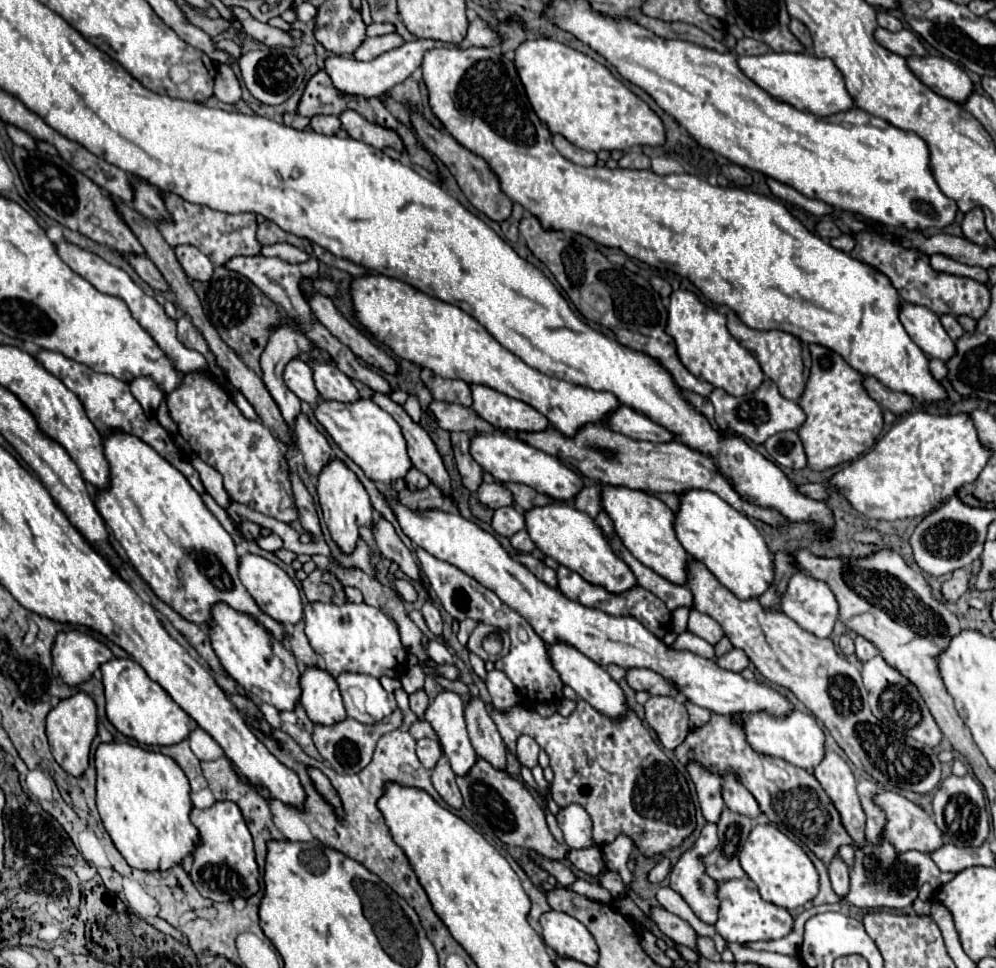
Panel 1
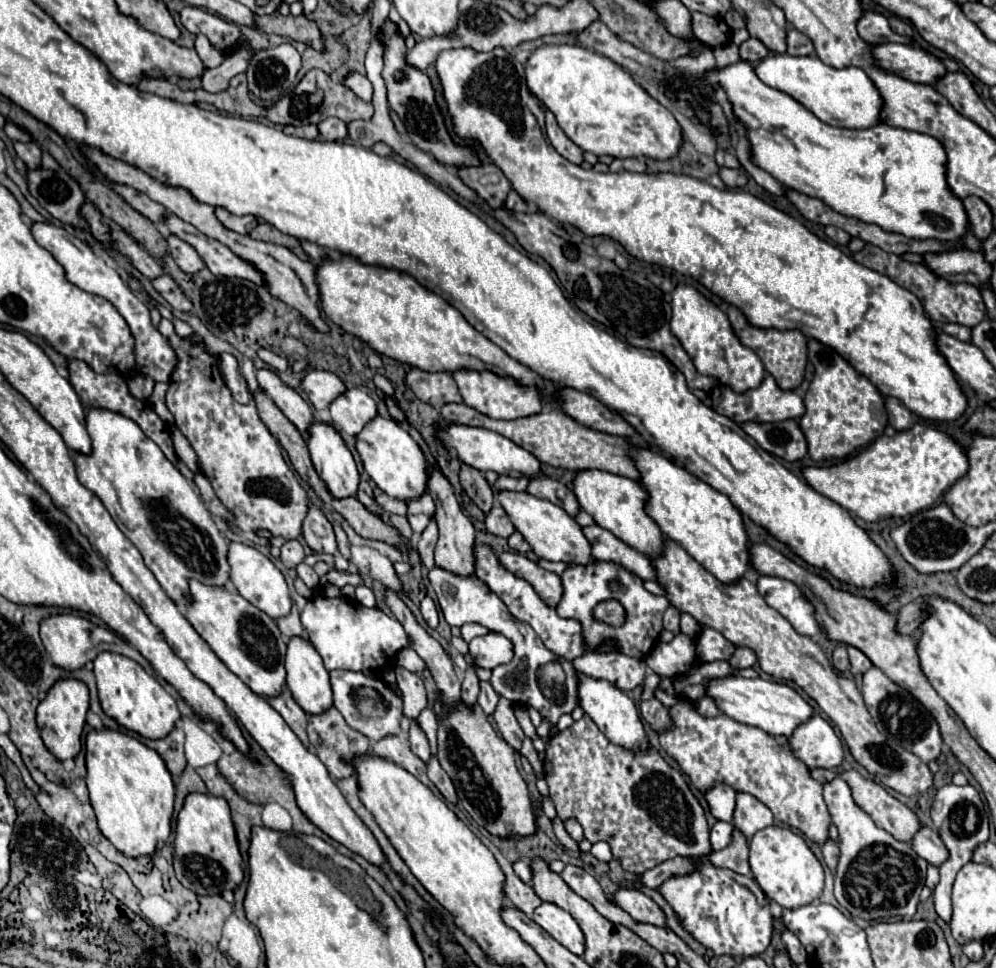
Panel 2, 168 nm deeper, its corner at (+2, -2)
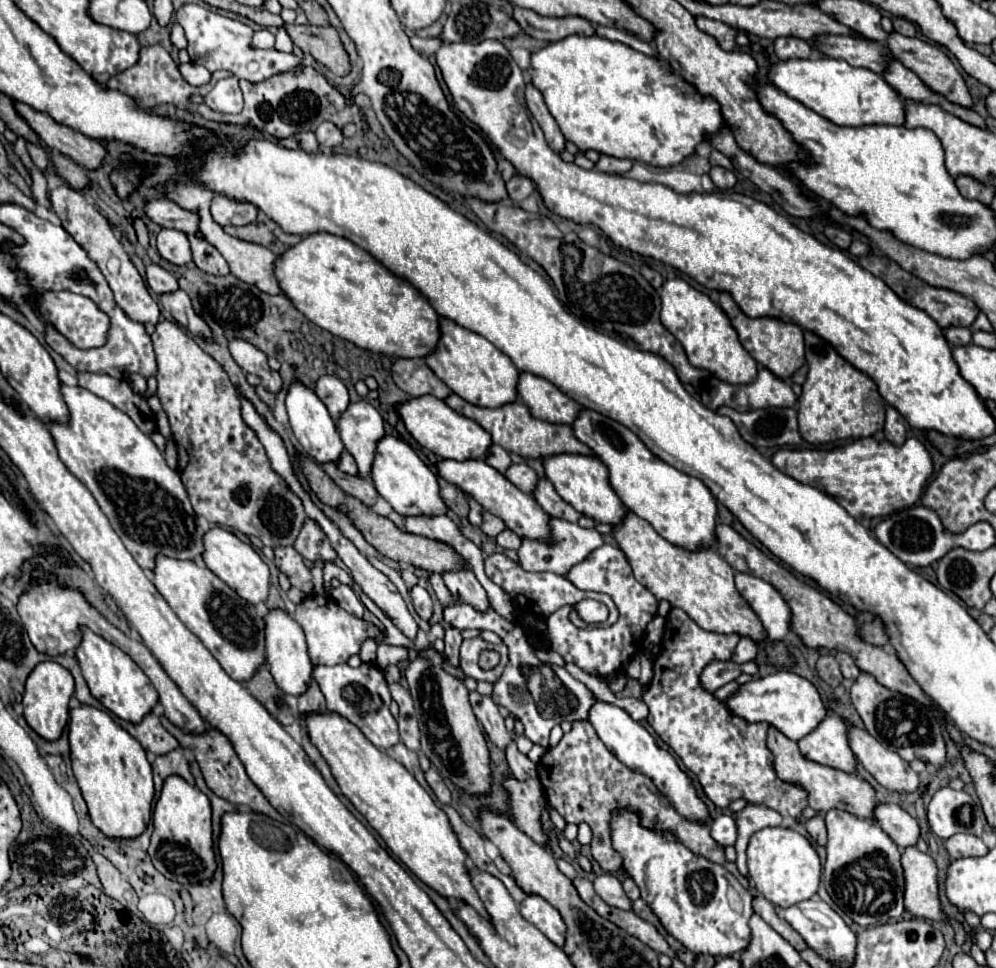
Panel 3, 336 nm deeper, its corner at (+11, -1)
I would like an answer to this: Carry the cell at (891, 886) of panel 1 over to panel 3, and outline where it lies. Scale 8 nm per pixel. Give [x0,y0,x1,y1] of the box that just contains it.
[824,809,904,927]

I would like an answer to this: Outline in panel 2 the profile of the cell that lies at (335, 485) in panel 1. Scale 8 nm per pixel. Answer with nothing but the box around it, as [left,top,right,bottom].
[307,420,359,496]

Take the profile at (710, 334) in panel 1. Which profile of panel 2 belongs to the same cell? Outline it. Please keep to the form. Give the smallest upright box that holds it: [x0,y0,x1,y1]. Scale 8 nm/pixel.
[671,284,765,392]

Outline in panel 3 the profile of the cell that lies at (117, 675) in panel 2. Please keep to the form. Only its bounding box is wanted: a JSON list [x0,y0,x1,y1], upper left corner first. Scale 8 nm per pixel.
[76,627,158,723]

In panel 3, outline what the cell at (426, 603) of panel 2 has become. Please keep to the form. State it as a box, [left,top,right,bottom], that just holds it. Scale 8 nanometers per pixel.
[412,585,432,621]

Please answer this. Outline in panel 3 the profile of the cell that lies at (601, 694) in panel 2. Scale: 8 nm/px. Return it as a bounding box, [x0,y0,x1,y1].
[588,701,710,821]

